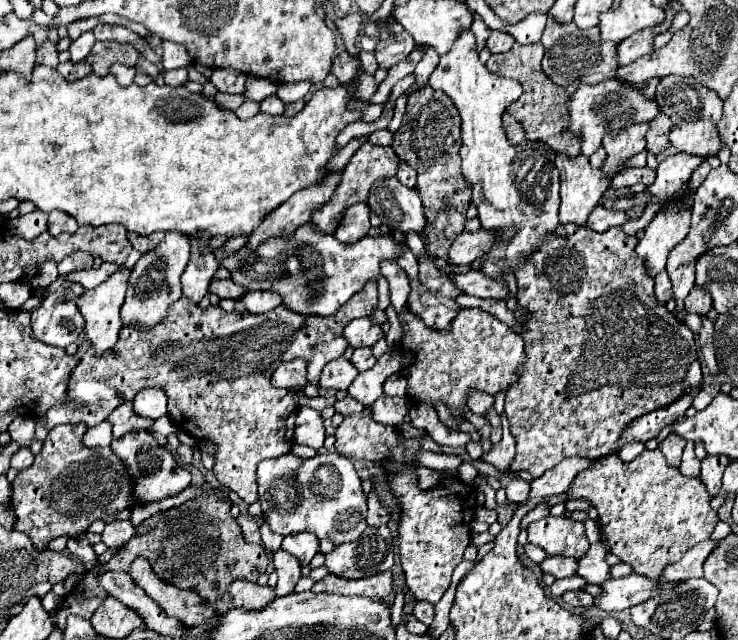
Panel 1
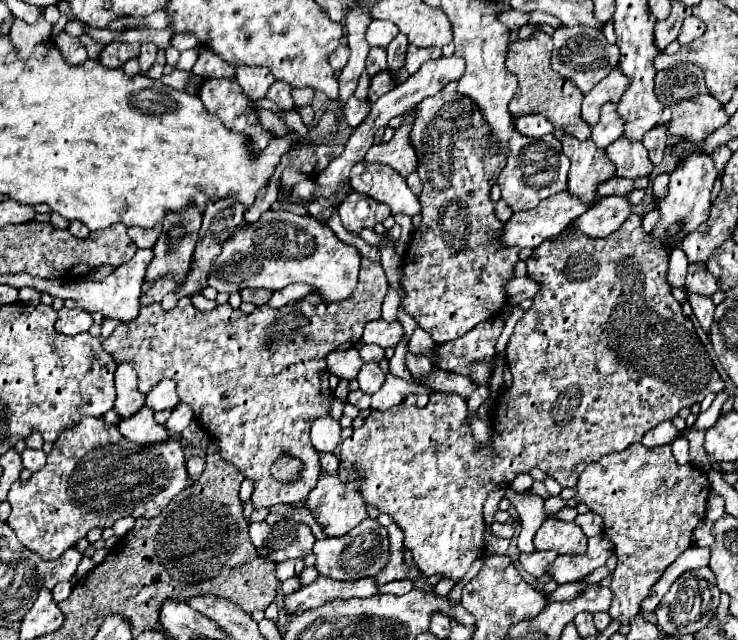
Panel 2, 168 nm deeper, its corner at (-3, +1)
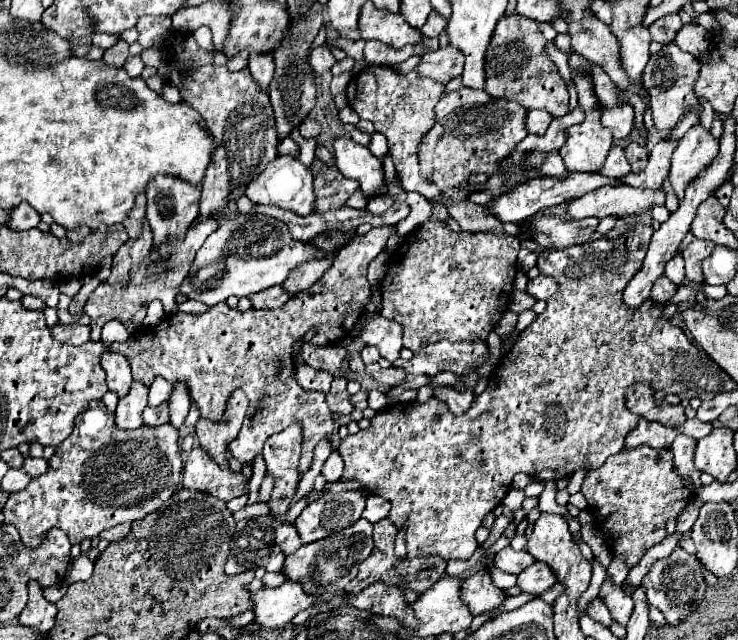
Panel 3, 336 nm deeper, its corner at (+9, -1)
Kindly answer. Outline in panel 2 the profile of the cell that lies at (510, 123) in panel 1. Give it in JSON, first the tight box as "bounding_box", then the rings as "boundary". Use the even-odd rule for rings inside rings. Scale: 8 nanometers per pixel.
{"bounding_box":[516,114,554,138],"boundary":[[[540,114],[520,116],[520,118],[516,120],[516,130],[518,130],[522,136],[532,136],[532,138],[538,138],[538,136],[544,136],[544,134],[554,132],[552,122],[548,122],[548,118],[546,118],[546,116],[540,116]]]}

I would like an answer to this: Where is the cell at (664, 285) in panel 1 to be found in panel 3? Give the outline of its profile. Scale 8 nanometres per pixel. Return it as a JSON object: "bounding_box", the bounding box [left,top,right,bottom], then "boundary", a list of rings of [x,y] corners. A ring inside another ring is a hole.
{"bounding_box":[664,254,684,284],"boundary":[[[676,254],[668,264],[666,264],[666,270],[664,270],[664,276],[670,278],[674,284],[682,284],[684,280],[684,260],[680,254]]]}

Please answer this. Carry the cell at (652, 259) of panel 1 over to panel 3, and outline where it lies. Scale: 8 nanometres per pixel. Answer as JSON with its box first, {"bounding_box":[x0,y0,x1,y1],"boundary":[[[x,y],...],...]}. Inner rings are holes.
{"bounding_box":[668,126,718,200],"boundary":[[[694,126],[692,130],[688,130],[688,134],[680,140],[678,148],[672,154],[672,166],[668,176],[678,200],[684,198],[686,186],[710,166],[716,154],[718,140],[708,130],[704,130],[702,126]]]}

